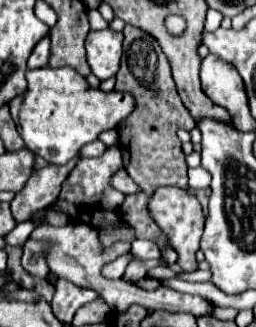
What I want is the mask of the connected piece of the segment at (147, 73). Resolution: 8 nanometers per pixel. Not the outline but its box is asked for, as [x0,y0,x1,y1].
[116,25,196,249]

